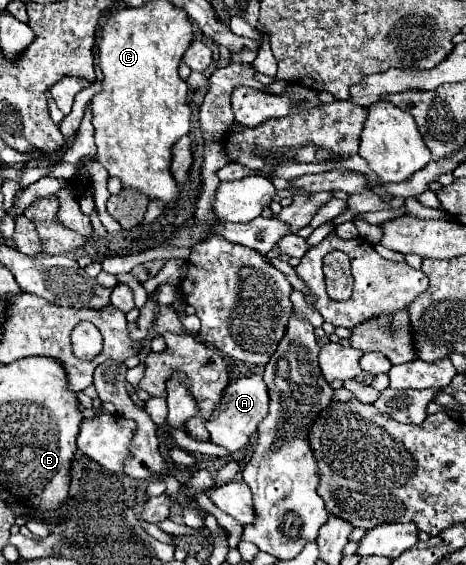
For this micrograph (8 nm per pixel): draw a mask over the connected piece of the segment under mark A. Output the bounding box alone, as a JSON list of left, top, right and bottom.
[206,375,270,453]

